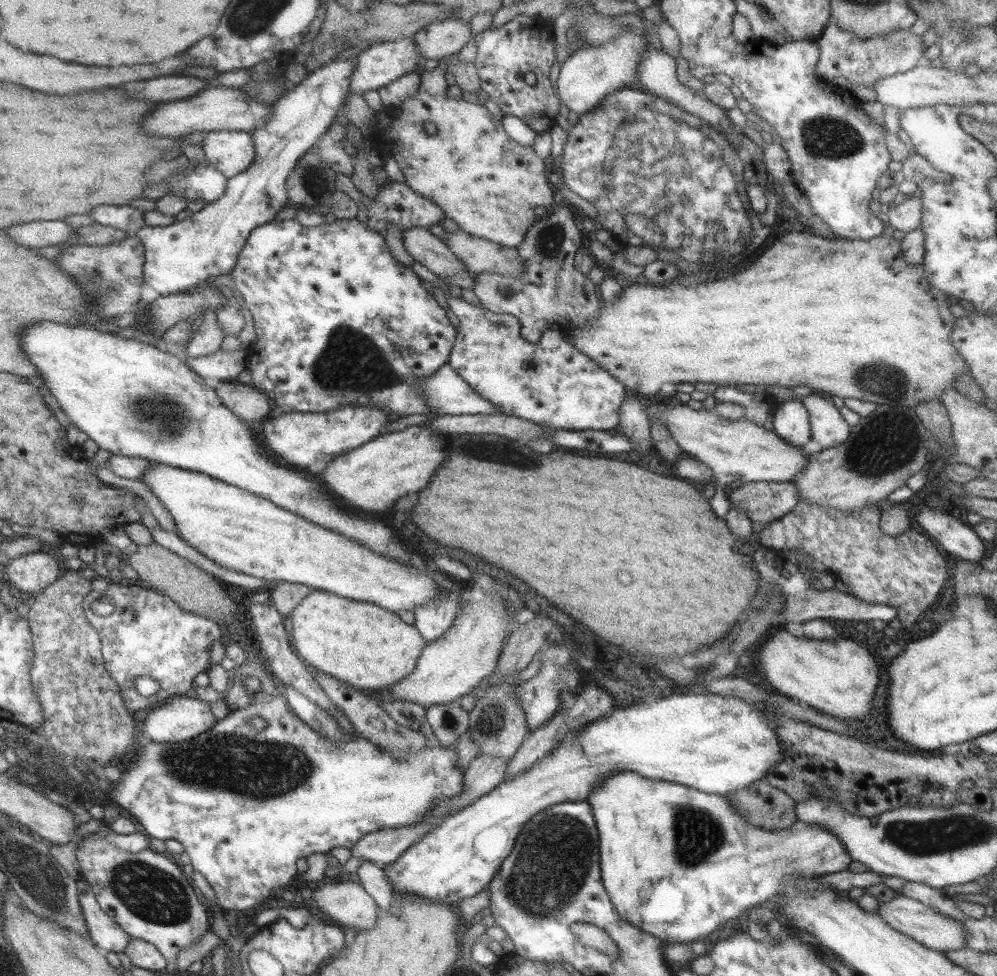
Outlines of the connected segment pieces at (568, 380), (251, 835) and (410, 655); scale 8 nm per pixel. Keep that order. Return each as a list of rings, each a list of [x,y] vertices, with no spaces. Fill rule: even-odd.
[[[413,261],[411,270],[426,285],[433,284],[443,289],[448,308],[458,318],[454,343],[447,363],[451,370],[467,384],[471,390],[487,399],[505,416],[513,416],[545,426],[553,430],[595,430],[612,432],[618,425],[620,406],[628,396],[627,390],[611,377],[601,366],[592,362],[573,345],[567,343],[561,330],[555,327],[542,330],[537,342],[527,342],[520,334],[518,318],[511,314],[495,314],[494,312],[469,304],[459,297],[450,297],[448,287],[425,266]]]
[[[255,691],[254,693],[250,694],[249,699],[253,700],[253,703],[251,705],[247,705],[247,707],[241,708],[241,709],[235,709],[230,710],[230,712],[225,716],[223,719],[217,719],[215,721],[215,724],[207,731],[202,732],[201,734],[198,734],[197,736],[194,736],[193,738],[190,738],[186,741],[181,741],[178,743],[172,743],[172,742],[164,742],[164,743],[158,743],[150,741],[149,743],[145,744],[144,747],[139,746],[139,750],[135,751],[132,755],[129,755],[131,757],[131,760],[129,759],[129,762],[124,764],[124,767],[122,765],[119,765],[117,768],[113,768],[110,771],[110,777],[112,778],[114,785],[108,790],[107,794],[109,794],[109,798],[117,804],[117,806],[120,806],[124,811],[127,812],[127,814],[135,820],[139,826],[140,831],[147,835],[149,838],[159,839],[159,840],[167,840],[167,839],[173,839],[177,840],[179,844],[183,846],[185,854],[189,857],[189,860],[191,860],[191,866],[193,867],[193,870],[197,871],[203,878],[209,883],[209,886],[212,888],[213,892],[215,893],[215,900],[217,904],[226,911],[228,910],[236,910],[236,911],[242,911],[246,910],[247,908],[251,908],[252,906],[255,906],[255,904],[259,904],[263,902],[267,897],[268,894],[271,893],[271,888],[279,888],[279,886],[287,886],[289,884],[290,880],[298,874],[296,870],[295,861],[298,858],[307,857],[311,854],[315,854],[315,852],[321,852],[323,853],[329,853],[330,850],[332,850],[335,847],[344,847],[346,849],[351,849],[351,846],[363,836],[363,834],[369,834],[369,832],[375,832],[377,829],[383,830],[388,829],[389,827],[404,827],[409,826],[412,824],[415,824],[416,822],[422,821],[423,819],[428,819],[430,817],[430,814],[432,813],[432,808],[439,802],[451,797],[459,797],[458,794],[461,792],[462,789],[462,774],[464,769],[461,771],[461,769],[457,769],[455,767],[455,754],[453,752],[453,746],[441,746],[438,743],[431,743],[428,744],[423,750],[418,750],[417,752],[408,752],[408,754],[405,754],[404,756],[398,756],[398,758],[394,758],[394,756],[390,756],[388,752],[385,752],[384,750],[381,750],[376,744],[371,744],[366,738],[363,738],[357,733],[357,737],[353,737],[353,735],[349,735],[348,733],[345,733],[343,729],[341,729],[341,733],[344,734],[343,739],[337,743],[330,743],[329,741],[326,741],[319,733],[316,733],[311,727],[308,725],[305,725],[302,721],[300,721],[294,713],[289,713],[287,711],[287,706],[285,705],[284,701],[285,695],[280,694],[278,692],[278,695],[266,695],[262,693],[261,691]],[[254,716],[259,716],[259,718],[262,718],[266,725],[261,731],[254,731],[251,727],[248,725],[248,719]]]
[[[311,590],[290,612],[292,622],[291,646],[307,667],[317,668],[333,678],[357,689],[387,688],[413,672],[421,649],[427,644],[413,626],[401,621],[396,613],[370,602],[355,602],[327,591]]]

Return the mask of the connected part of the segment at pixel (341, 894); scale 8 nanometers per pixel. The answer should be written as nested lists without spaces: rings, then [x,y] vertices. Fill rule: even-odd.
[[[329,878],[313,891],[317,907],[327,914],[333,923],[348,933],[357,928],[371,928],[377,919],[375,902],[361,888],[351,882],[336,882]]]

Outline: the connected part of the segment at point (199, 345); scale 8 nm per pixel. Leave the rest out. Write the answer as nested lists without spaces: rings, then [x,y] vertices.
[[[214,311],[203,312],[203,322],[196,321],[194,334],[186,344],[187,359],[195,359],[198,357],[208,356],[220,348],[225,334],[216,323]]]

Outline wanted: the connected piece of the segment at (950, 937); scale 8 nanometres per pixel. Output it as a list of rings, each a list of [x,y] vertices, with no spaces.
[[[897,894],[889,902],[879,903],[877,915],[883,919],[883,923],[888,924],[891,928],[898,930],[901,934],[919,942],[919,944],[930,948],[931,950],[957,950],[964,946],[964,928],[959,924],[923,905],[921,902],[906,898]]]

